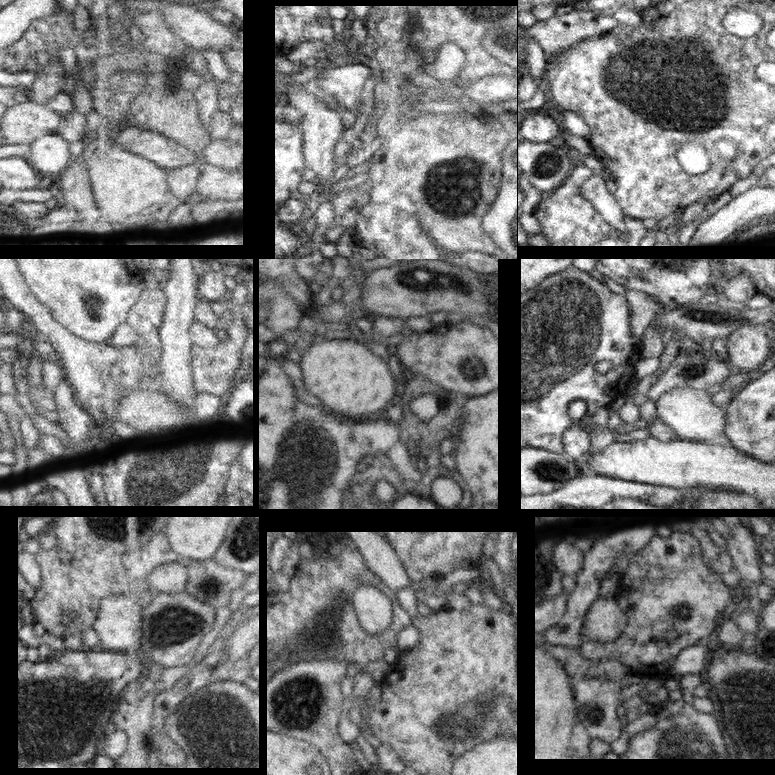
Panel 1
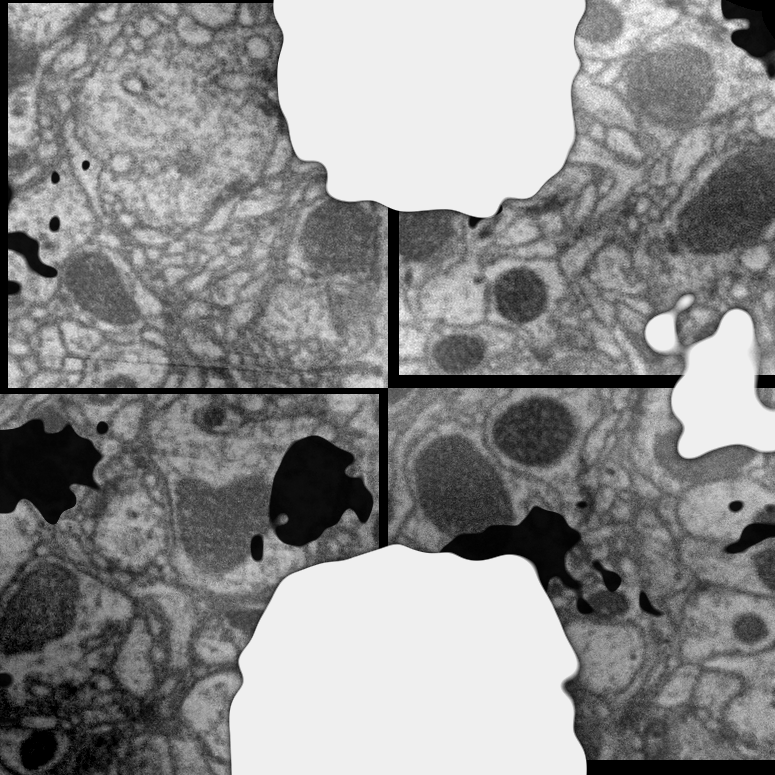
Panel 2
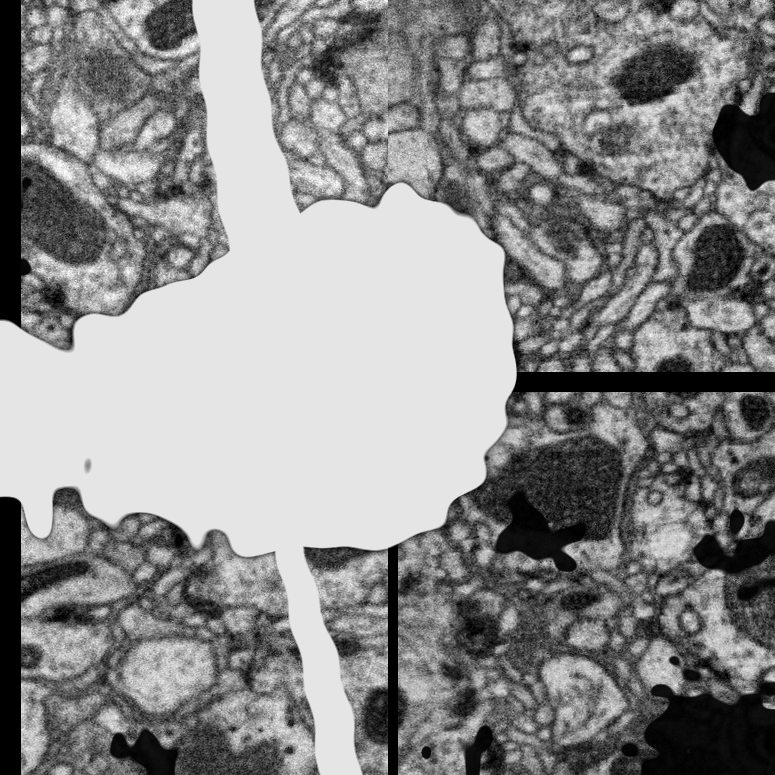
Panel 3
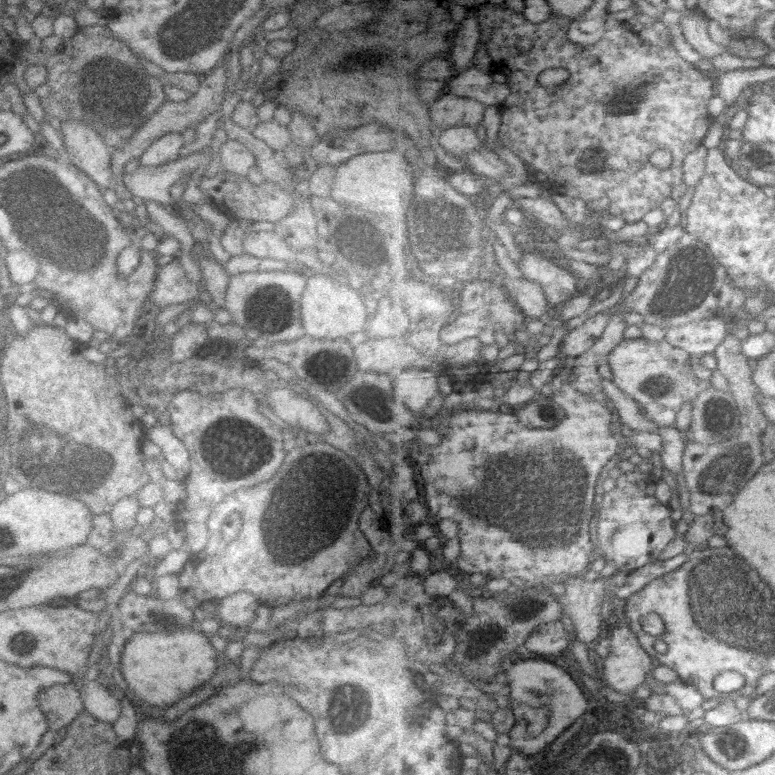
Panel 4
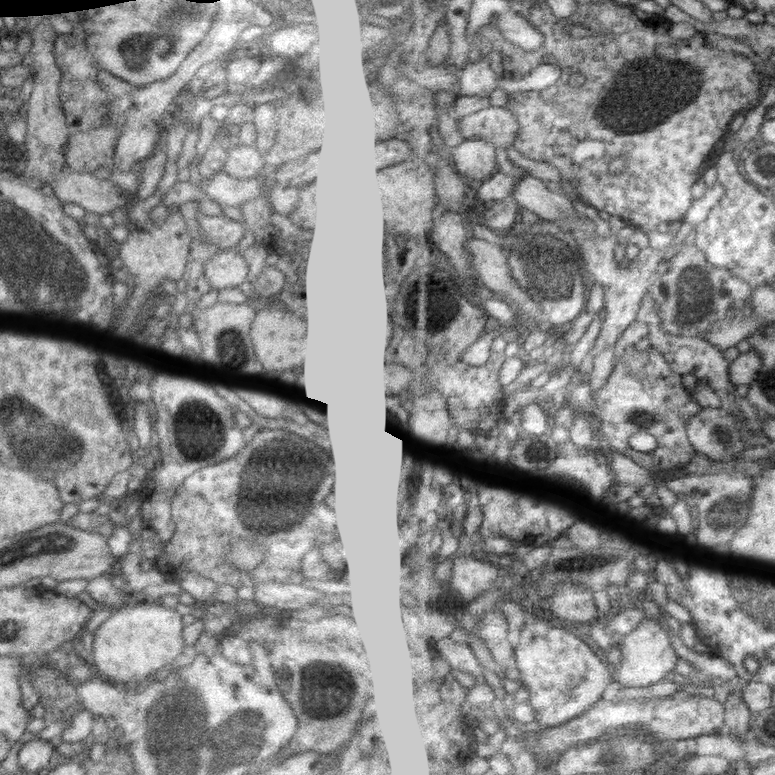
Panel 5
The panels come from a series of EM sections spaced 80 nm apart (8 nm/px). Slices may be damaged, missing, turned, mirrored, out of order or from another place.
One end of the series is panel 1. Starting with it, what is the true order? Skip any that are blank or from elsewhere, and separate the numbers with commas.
1, 5, 3, 4, 2

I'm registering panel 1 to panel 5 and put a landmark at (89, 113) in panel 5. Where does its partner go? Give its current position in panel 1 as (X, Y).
(134, 370)

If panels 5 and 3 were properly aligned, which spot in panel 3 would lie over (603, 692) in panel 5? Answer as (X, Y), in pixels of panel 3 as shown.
(615, 711)

